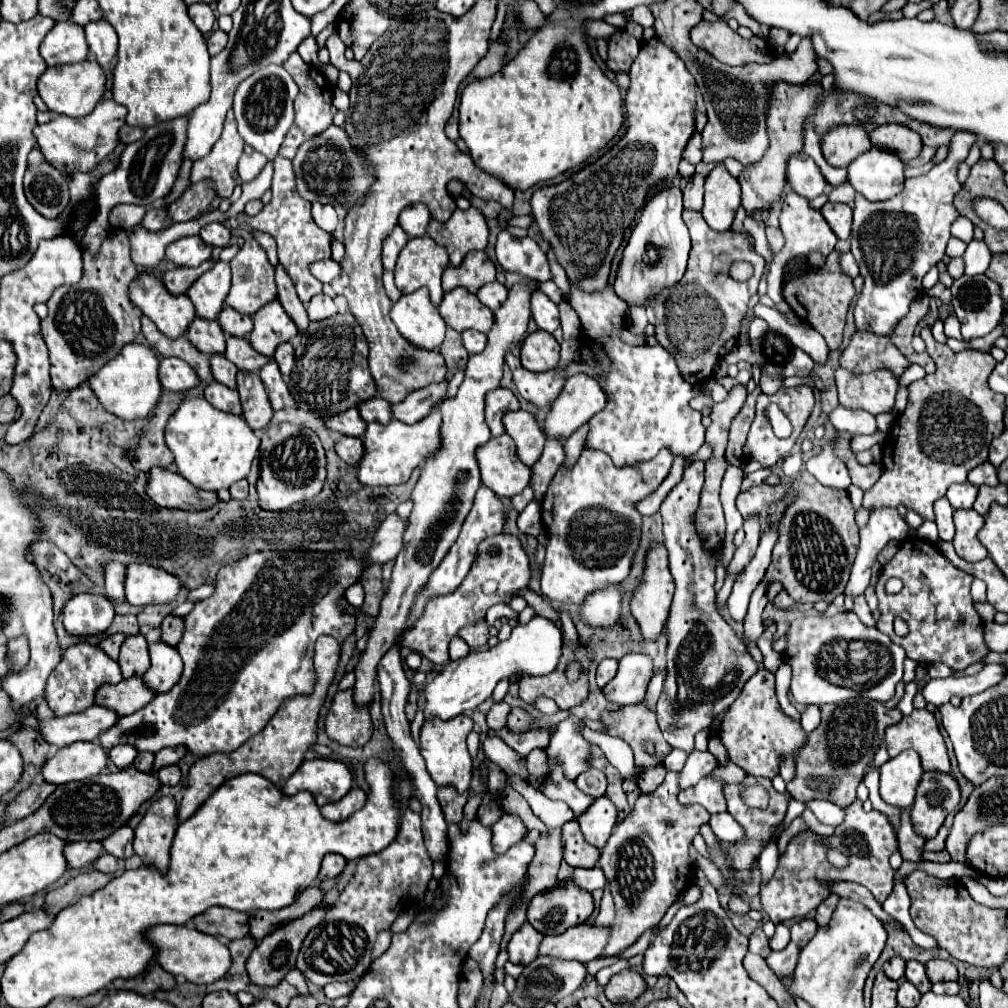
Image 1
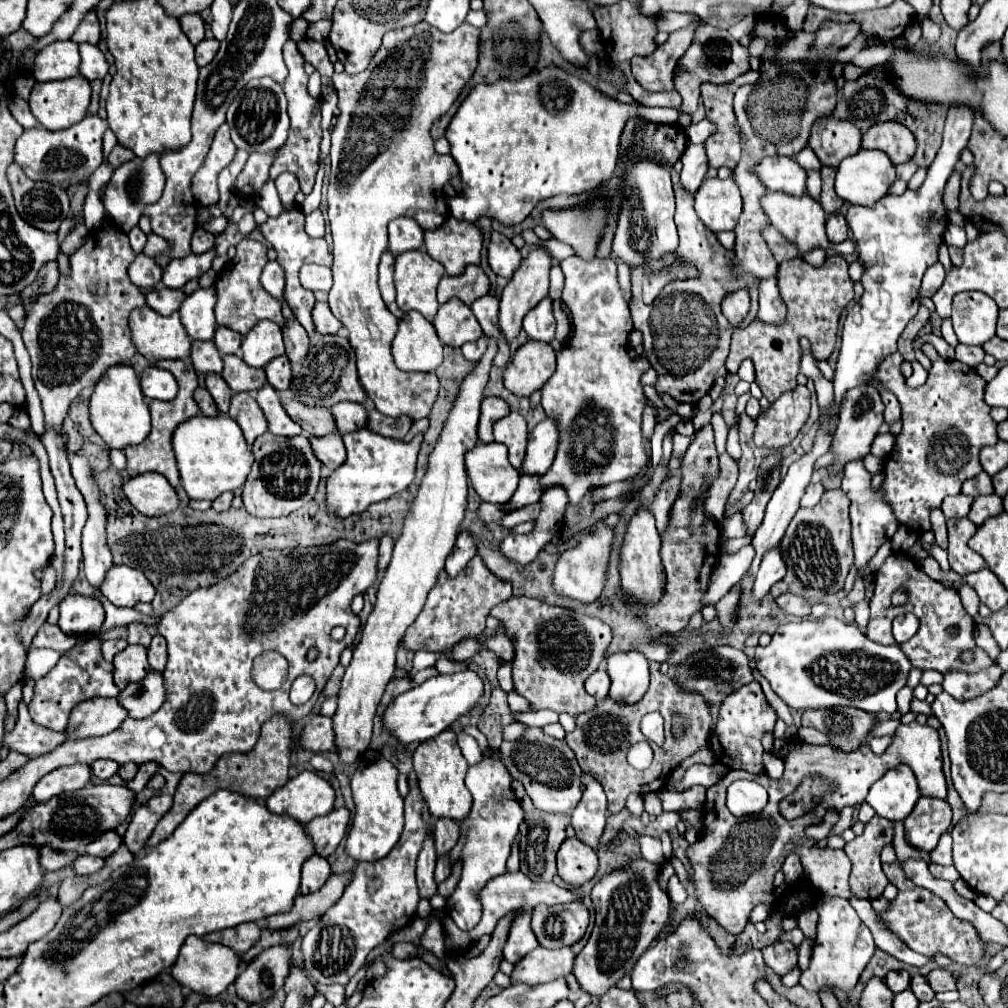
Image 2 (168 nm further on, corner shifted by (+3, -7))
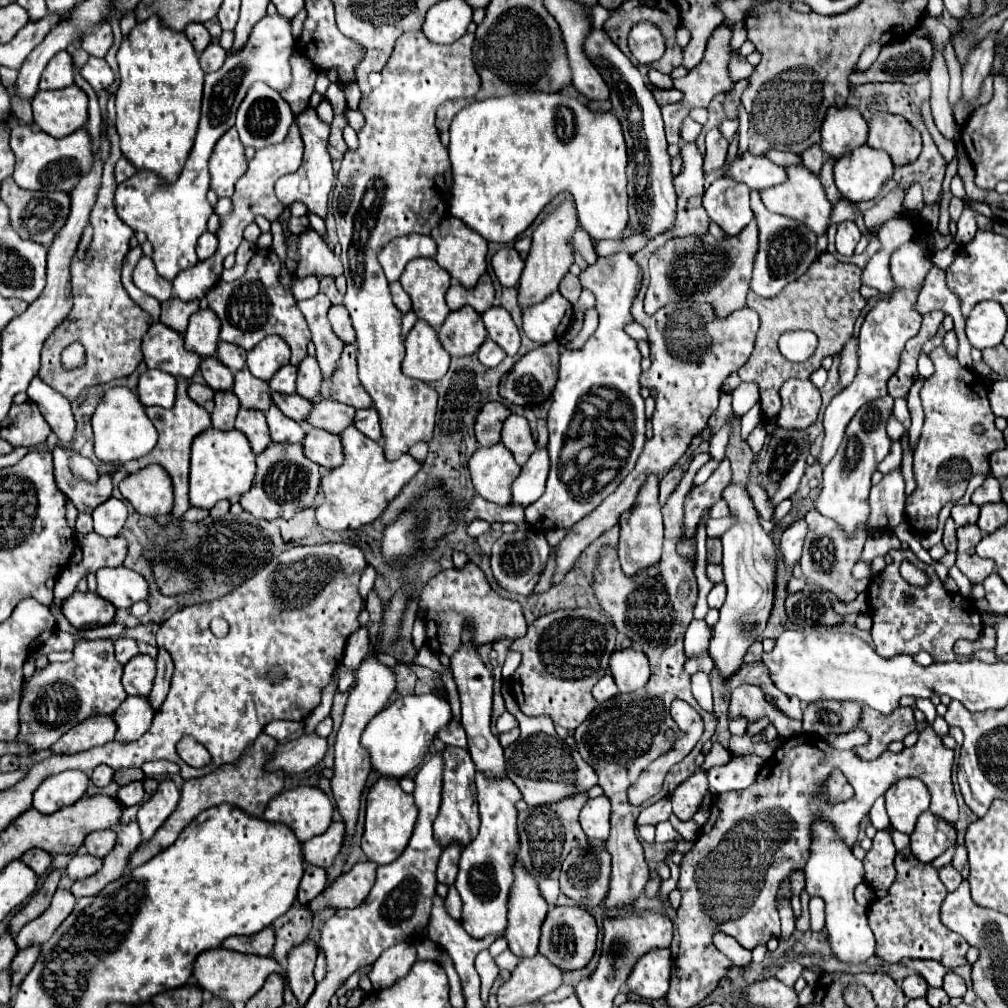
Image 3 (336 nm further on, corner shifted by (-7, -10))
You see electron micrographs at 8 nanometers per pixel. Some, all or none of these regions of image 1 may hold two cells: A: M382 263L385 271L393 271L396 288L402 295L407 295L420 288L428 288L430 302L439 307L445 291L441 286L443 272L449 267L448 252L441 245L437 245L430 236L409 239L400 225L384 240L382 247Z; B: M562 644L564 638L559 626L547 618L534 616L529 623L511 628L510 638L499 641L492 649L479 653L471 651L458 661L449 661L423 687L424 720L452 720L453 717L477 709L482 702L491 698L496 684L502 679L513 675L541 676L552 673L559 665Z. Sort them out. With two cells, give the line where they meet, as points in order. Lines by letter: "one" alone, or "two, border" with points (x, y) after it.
A: two, border (409, 239), (399, 251), (393, 270)
B: one

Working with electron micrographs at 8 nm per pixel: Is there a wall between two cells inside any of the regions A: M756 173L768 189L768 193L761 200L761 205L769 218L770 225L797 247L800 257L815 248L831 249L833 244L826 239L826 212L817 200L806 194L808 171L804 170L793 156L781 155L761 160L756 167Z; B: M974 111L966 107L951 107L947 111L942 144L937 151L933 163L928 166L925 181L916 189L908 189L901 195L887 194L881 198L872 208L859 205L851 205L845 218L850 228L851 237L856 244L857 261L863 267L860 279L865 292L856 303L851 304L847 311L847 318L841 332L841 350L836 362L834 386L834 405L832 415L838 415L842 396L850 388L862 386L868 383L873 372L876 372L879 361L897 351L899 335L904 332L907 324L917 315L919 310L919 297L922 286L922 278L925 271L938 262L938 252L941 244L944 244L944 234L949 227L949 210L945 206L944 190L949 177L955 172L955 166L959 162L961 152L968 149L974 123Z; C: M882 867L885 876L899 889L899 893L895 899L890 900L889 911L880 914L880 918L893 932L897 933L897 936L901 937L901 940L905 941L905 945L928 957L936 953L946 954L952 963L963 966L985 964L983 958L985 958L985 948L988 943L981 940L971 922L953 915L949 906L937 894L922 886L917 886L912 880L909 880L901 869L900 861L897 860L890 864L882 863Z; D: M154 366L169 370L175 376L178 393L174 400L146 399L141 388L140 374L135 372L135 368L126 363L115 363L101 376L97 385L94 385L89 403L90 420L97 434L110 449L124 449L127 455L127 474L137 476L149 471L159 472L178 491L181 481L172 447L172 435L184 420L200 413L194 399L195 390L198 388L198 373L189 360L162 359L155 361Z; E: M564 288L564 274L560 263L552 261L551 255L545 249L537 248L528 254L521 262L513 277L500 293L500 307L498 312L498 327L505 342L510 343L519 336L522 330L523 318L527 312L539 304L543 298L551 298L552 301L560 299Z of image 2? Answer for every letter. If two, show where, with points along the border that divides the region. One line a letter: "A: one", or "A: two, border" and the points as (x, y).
A: two, border (768, 191), (780, 191), (798, 196), (805, 194)
B: one
C: one
D: two, border (149, 400), (147, 404), (150, 415), (150, 430), (141, 441), (128, 445), (124, 449)
E: two, border (553, 262), (549, 269), (548, 296)

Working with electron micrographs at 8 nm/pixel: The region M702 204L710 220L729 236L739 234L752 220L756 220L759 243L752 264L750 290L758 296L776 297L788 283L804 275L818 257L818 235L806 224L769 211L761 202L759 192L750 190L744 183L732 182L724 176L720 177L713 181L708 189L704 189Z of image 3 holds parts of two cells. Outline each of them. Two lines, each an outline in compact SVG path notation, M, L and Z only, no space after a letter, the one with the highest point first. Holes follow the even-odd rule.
M724 176L704 189L702 204L710 220L729 236L739 234L754 220L749 187Z
M750 190L750 207L759 233L758 248L752 264L750 290L764 298L776 297L788 283L804 275L817 259L818 235L806 224L769 211L761 202L757 190Z

